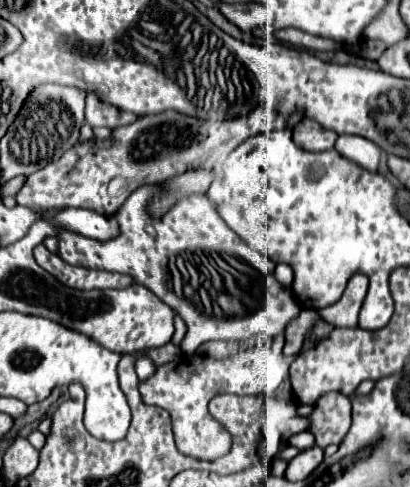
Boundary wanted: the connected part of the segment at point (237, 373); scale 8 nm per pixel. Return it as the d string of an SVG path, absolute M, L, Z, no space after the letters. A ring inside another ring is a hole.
M279 334L272 340L267 341L260 349L246 348L236 352L234 356L228 358L210 358L204 354L178 354L172 362L166 362L162 366L156 366L156 372L140 382L138 390L142 396L142 402L160 406L172 416L172 426L174 426L174 436L178 442L178 450L184 452L186 456L192 458L202 458L202 460L214 460L224 456L230 446L230 434L212 420L208 414L208 402L218 396L218 394L254 394L256 402L260 402L262 410L262 422L260 422L260 440L264 438L262 434L262 424L264 424L264 410L266 402L270 398L277 397L276 381L284 378L284 373L288 373L289 359L285 358L282 349L285 344L284 334ZM271 384L273 389L271 388Z

